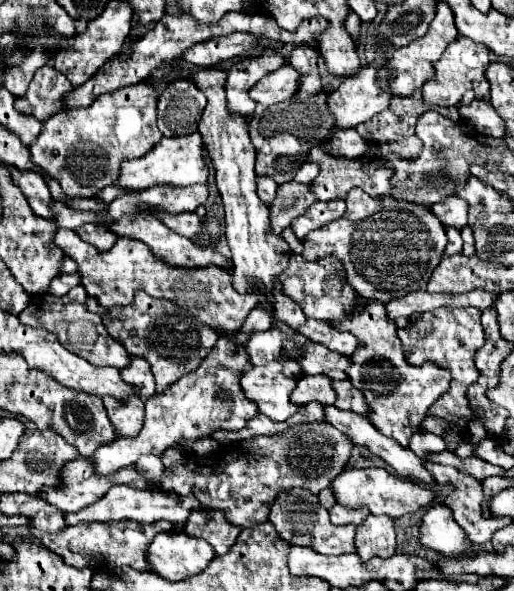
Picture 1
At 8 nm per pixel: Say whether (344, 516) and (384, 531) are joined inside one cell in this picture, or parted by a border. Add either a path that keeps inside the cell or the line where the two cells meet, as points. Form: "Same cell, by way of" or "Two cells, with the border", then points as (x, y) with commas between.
Two cells, with the border (354, 527), (358, 526), (370, 514)

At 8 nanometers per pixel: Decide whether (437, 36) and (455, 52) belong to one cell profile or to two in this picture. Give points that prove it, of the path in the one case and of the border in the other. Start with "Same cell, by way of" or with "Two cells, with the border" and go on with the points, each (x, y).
Two cells, with the border (421, 90), (428, 81), (434, 78), (435, 60), (439, 60), (444, 54), (446, 47), (459, 36)

